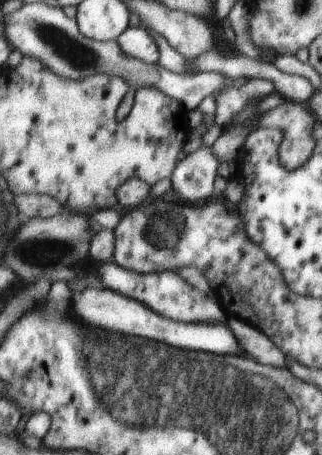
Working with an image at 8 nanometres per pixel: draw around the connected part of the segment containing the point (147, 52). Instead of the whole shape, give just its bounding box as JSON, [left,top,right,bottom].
[118,27,161,64]

